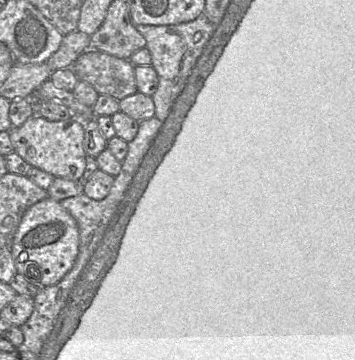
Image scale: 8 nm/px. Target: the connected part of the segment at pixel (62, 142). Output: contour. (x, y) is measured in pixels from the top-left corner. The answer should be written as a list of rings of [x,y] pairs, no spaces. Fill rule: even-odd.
[[[31,116],[20,127],[11,128],[9,133],[13,150],[32,167],[53,177],[85,181],[83,179],[86,166],[86,153],[83,148],[84,128],[80,120],[49,121],[41,116]]]

